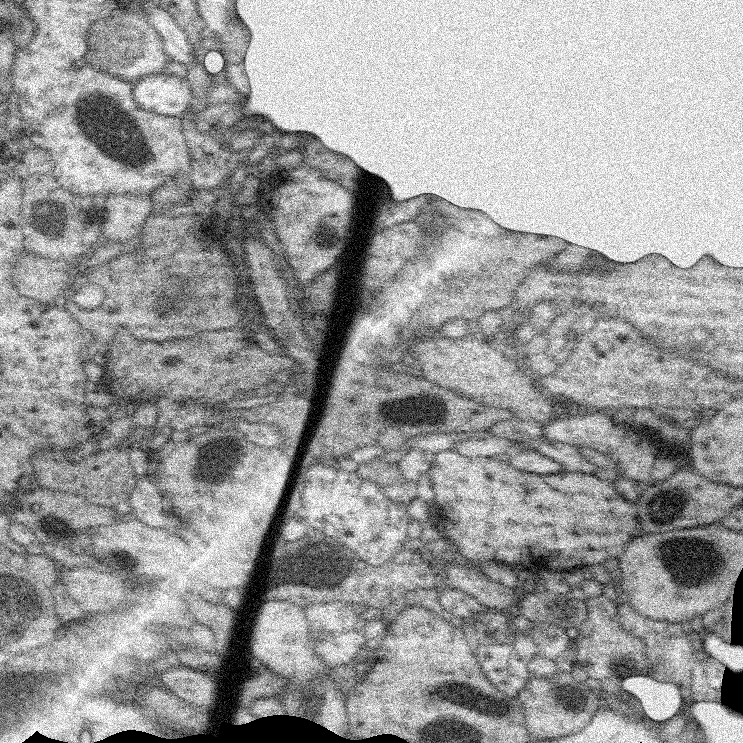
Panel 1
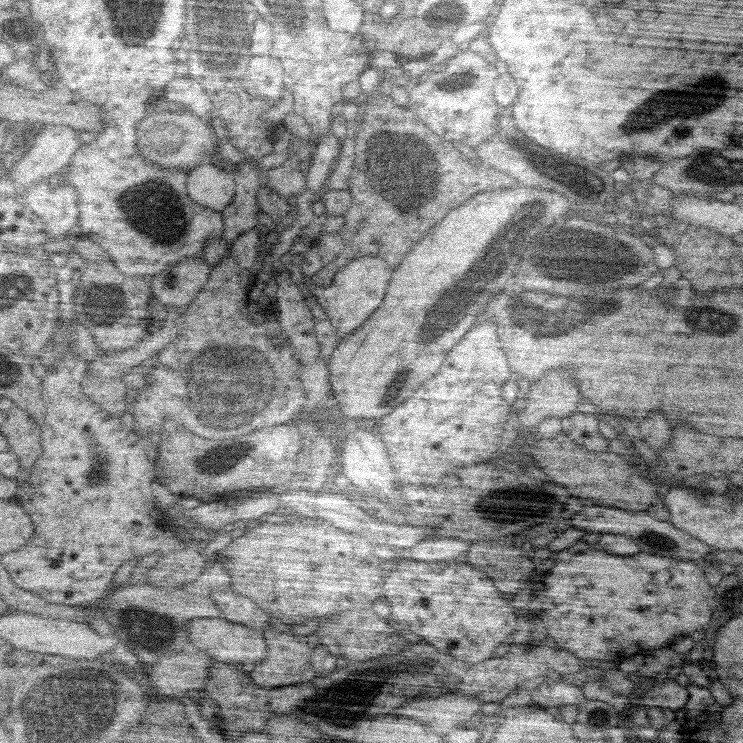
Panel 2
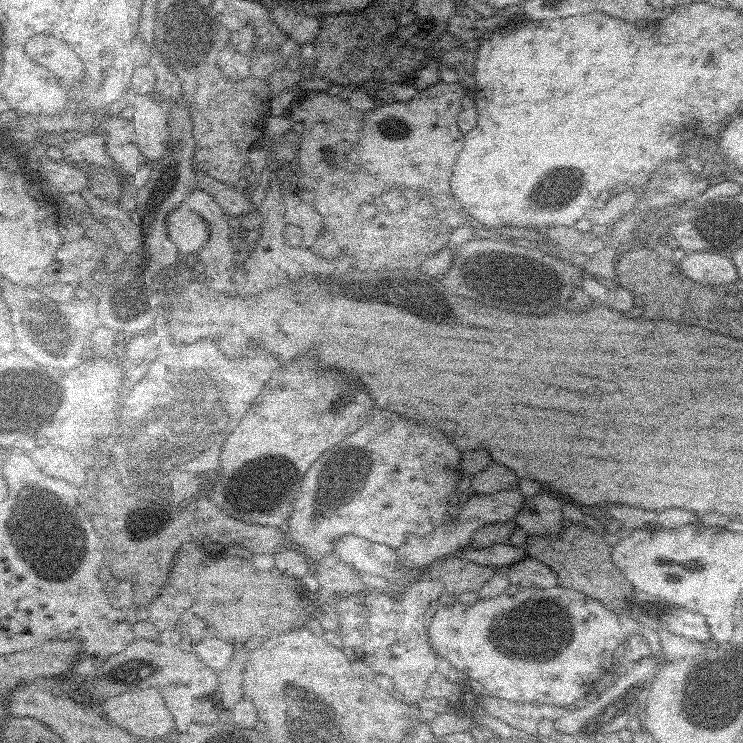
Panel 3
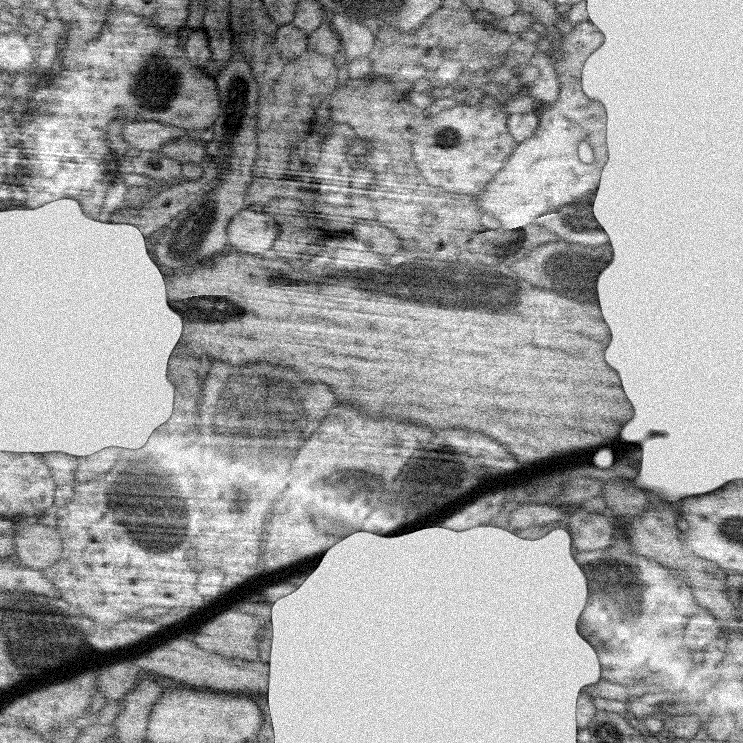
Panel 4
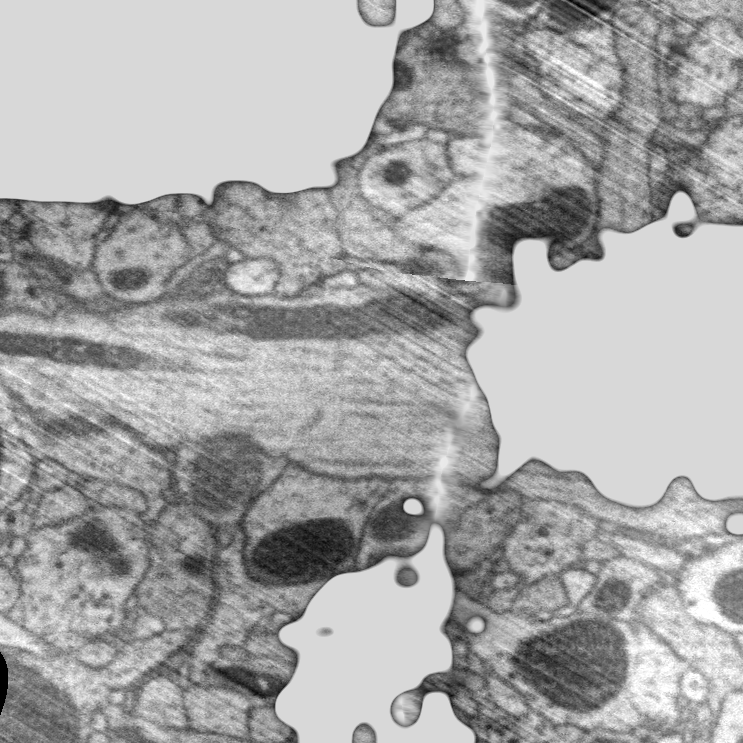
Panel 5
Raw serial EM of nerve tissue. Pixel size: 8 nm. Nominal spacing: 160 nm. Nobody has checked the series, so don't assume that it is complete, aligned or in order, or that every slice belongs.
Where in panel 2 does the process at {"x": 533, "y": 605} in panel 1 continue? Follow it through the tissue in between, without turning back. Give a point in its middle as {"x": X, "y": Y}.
{"x": 667, "y": 694}

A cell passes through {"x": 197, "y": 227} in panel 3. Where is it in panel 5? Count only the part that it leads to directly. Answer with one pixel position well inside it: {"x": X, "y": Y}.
{"x": 250, "y": 276}

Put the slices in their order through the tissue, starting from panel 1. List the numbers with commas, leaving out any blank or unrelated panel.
1, 2, 3, 4, 5

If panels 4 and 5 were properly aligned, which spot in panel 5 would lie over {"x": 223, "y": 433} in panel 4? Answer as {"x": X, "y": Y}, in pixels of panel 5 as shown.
{"x": 192, "y": 479}

